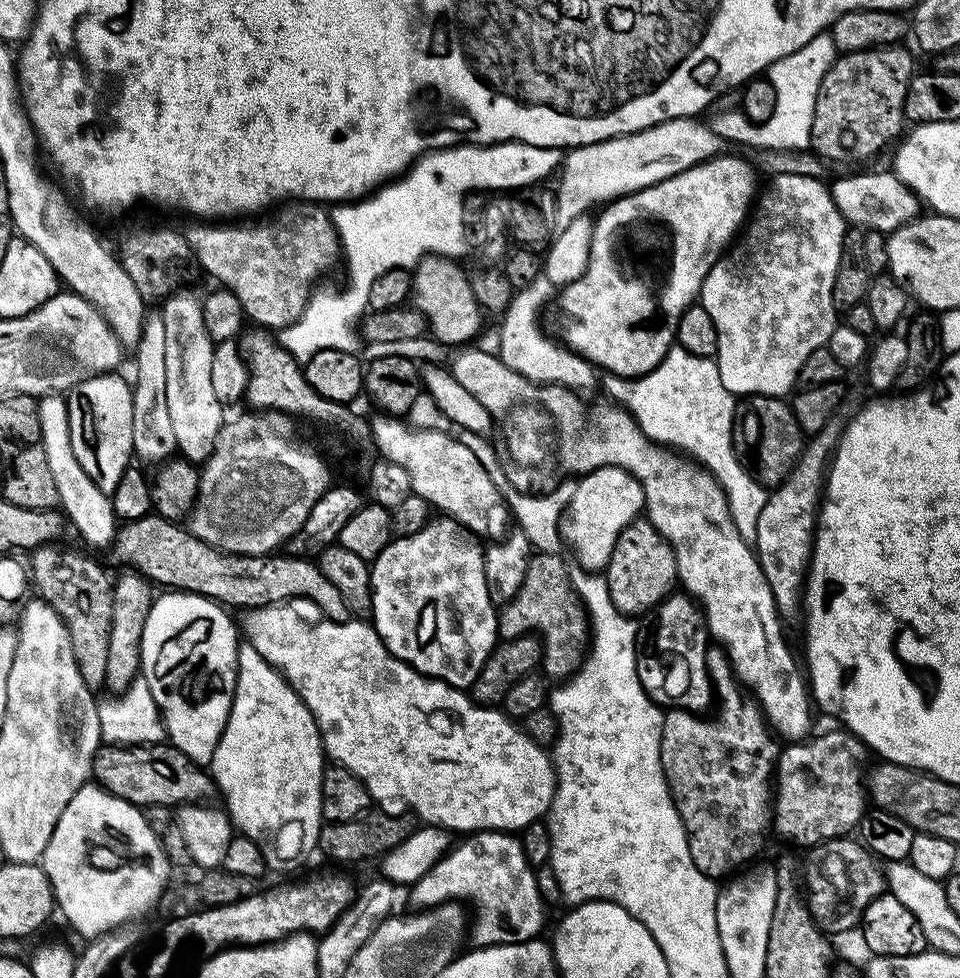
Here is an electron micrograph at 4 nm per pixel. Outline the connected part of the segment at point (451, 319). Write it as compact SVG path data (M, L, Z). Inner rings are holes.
M425 256L411 273L410 304L425 316L430 336L444 344L464 346L480 332L482 307L472 293L469 273L464 273L456 264L459 263L455 259L446 256Z

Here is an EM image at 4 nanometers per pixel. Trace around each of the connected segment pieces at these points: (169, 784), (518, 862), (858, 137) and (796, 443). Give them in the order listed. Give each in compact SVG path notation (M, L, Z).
M171 742L101 747L92 759L91 779L110 794L137 806L199 804L211 801L208 799L218 792L211 775Z
M503 830L474 832L471 836L474 838L474 846L467 838L461 839L457 848L455 845L445 852L422 879L411 885L410 892L413 902L416 903L415 907L423 910L435 908L437 904L467 902L471 908L472 903L471 911L474 915L470 920L470 940L473 940L473 945L481 948L489 948L491 944L525 944L527 940L537 939L544 928L544 900L540 897L536 876L524 857L523 846L515 840L515 835Z
M884 47L837 55L822 78L810 133L811 151L821 161L868 160L901 135L900 127L906 124L904 103L914 75L912 56L904 48Z
M750 396L743 401L737 411L732 424L732 443L736 449L736 456L740 465L748 471L750 478L758 481L766 490L779 488L795 467L800 453L806 443L806 434L798 426L796 416L792 413L791 403L787 399L774 396Z

